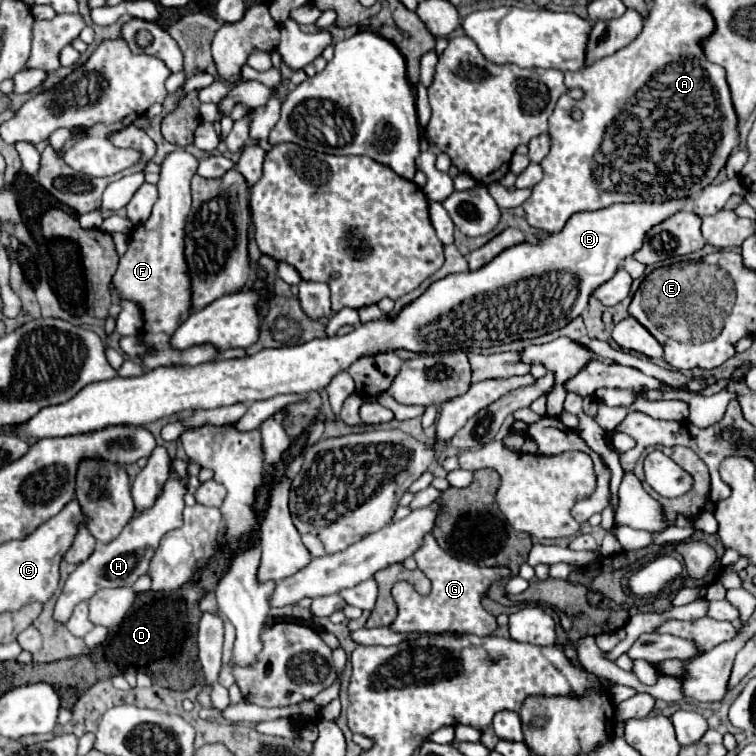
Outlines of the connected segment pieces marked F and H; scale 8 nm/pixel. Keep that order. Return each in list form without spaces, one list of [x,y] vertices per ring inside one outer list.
[[[174,151],[162,161],[160,181],[158,181],[158,201],[152,215],[142,225],[130,231],[128,251],[120,257],[120,265],[112,277],[112,283],[122,299],[138,305],[144,319],[142,341],[150,351],[142,353],[140,361],[146,369],[156,367],[194,367],[200,363],[216,361],[220,351],[212,343],[202,343],[176,351],[172,347],[172,335],[176,327],[188,319],[192,307],[192,279],[188,275],[188,263],[184,259],[184,227],[192,205],[190,179],[196,173],[198,161],[186,151]]]
[[[172,459],[172,473],[166,479],[162,493],[156,497],[156,503],[144,511],[138,513],[138,517],[132,517],[124,531],[112,539],[106,545],[98,545],[94,553],[80,563],[70,577],[64,583],[64,589],[56,601],[54,607],[54,621],[66,625],[66,621],[72,615],[72,609],[84,601],[90,599],[98,589],[104,587],[132,587],[138,577],[142,577],[148,571],[148,563],[152,561],[152,555],[156,553],[156,547],[160,545],[160,539],[172,531],[182,527],[182,509],[184,509],[184,495],[188,493],[188,461],[184,459]]]

